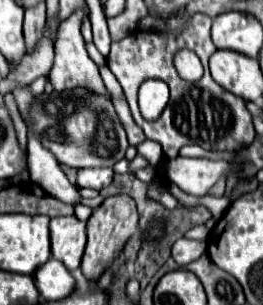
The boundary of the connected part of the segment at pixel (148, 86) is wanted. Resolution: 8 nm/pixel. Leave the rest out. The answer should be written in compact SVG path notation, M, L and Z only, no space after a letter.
M147 79L139 89L139 109L147 121L155 121L163 113L169 101L167 83L159 79Z

